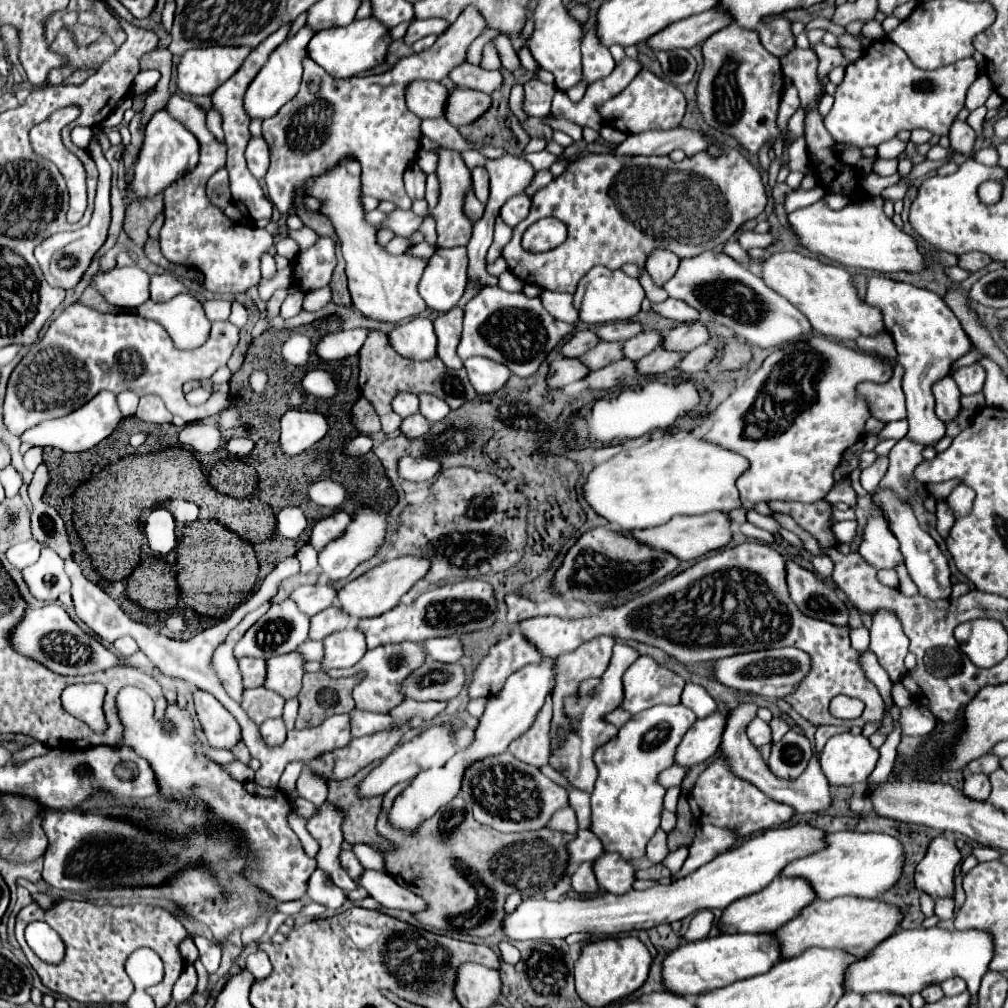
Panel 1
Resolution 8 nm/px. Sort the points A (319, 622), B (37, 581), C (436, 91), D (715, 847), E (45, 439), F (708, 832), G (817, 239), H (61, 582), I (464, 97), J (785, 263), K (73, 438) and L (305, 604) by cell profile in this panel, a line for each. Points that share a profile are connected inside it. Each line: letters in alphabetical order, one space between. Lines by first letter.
A
B H
C
D F
E K
G
I
J
L

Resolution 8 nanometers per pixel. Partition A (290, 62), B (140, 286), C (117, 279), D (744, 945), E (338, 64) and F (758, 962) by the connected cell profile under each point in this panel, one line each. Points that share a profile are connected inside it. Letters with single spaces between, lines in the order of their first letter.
A
B C
D F
E

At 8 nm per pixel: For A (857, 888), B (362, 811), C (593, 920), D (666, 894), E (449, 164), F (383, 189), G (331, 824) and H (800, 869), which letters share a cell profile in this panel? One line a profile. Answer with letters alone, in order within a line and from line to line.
A H
B
C D
E
F
G

